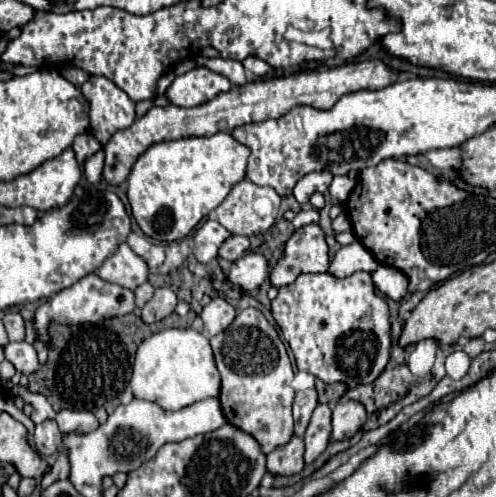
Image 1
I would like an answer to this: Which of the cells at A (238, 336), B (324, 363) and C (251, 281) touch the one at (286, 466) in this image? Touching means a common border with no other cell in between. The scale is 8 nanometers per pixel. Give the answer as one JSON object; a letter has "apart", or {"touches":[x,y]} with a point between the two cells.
{"A":{"touches":[281,445]},"B":"apart","C":"apart"}

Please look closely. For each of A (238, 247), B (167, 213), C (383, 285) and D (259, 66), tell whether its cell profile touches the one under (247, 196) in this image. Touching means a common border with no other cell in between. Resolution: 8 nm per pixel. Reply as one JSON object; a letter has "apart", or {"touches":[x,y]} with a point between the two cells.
{"A":{"touches":[240,234]},"B":{"touches":[228,193]},"C":"apart","D":"apart"}

